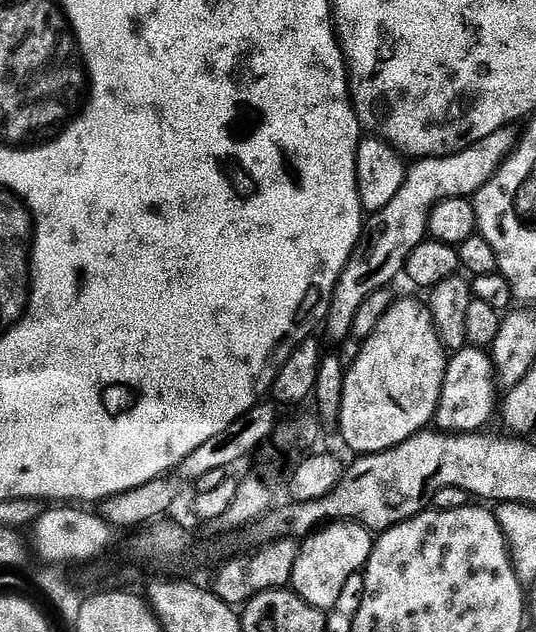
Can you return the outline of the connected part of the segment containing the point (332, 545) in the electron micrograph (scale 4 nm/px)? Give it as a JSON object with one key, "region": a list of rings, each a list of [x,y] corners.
{"region":[[[334,522],[320,528],[317,534],[309,533],[305,542],[299,543],[300,551],[298,560],[294,564],[294,572],[290,583],[291,589],[302,600],[306,600],[316,610],[325,612],[331,611],[331,606],[336,606],[340,602],[340,597],[344,594],[344,589],[348,586],[348,581],[352,577],[359,575],[364,567],[368,565],[368,558],[372,555],[372,543],[374,541],[373,531],[364,526],[359,526],[357,522]]]}

